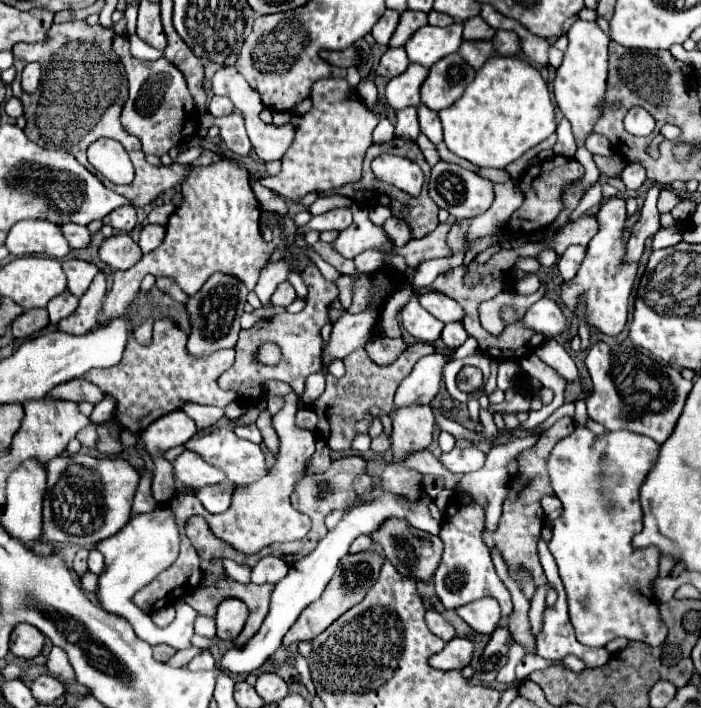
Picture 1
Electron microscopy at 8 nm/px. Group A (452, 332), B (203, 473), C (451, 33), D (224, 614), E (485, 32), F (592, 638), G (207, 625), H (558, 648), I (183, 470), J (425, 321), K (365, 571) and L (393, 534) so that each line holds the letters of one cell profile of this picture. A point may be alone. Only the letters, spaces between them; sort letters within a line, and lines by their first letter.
A
B I
C
D
E
F
G
H
J
K
L

